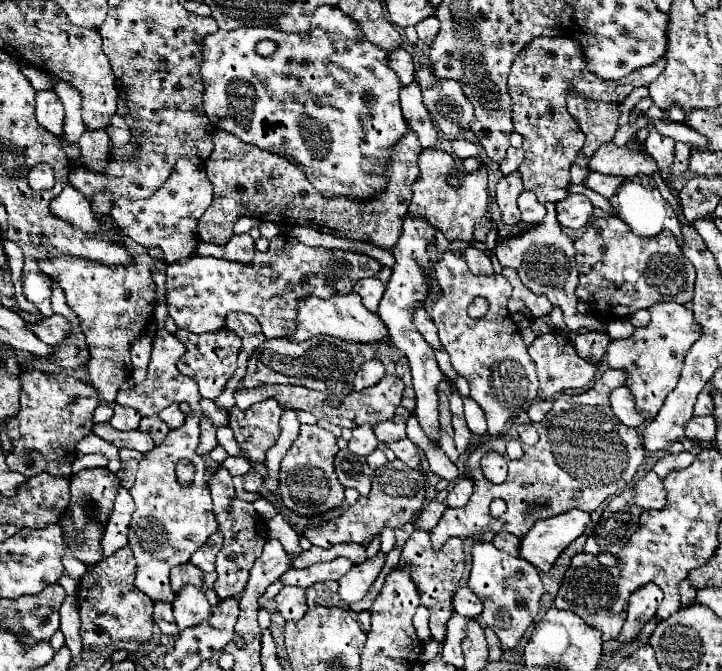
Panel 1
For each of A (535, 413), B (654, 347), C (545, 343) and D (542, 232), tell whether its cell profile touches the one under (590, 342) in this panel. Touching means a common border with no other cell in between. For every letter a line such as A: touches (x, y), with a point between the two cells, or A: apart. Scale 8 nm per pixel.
A: apart
B: touches (606, 349)
C: touches (578, 354)
D: touches (597, 330)

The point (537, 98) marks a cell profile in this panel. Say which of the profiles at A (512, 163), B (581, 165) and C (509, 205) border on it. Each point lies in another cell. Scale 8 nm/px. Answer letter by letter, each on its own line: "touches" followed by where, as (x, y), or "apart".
A: touches (523, 157)
B: touches (576, 125)
C: touches (521, 179)

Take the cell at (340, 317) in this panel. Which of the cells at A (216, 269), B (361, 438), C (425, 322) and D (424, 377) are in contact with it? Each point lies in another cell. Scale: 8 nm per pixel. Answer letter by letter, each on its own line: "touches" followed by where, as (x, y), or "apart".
A: touches (315, 296)
B: apart
C: apart
D: touches (385, 326)

